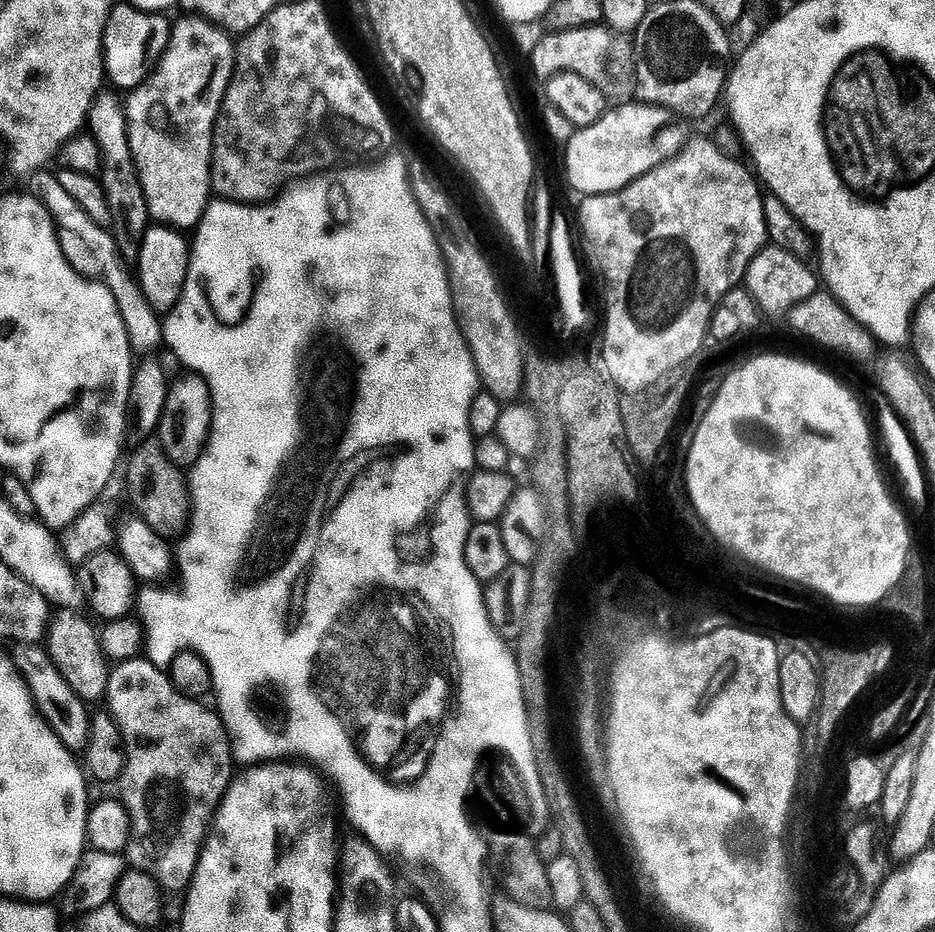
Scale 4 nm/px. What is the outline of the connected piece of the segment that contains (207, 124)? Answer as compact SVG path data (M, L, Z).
M184 14L181 17L180 21L172 24L168 49L164 55L156 61L148 77L127 93L126 115L128 145L132 151L132 160L136 163L136 173L142 182L142 190L146 194L149 217L160 226L192 230L199 225L213 195L212 154L216 119L220 117L224 95L228 93L232 82L234 40L219 24L200 14Z

